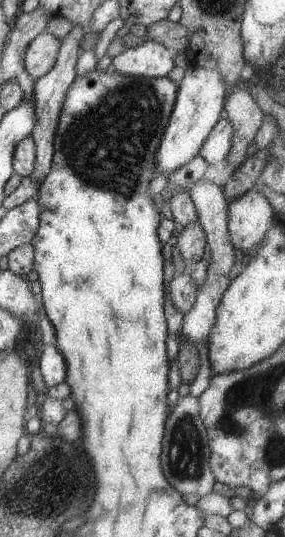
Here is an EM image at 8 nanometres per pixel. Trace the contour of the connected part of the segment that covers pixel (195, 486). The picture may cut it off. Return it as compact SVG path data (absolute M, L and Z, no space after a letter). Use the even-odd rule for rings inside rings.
M191 395L179 396L175 406L168 411L161 437L160 467L165 480L182 494L205 496L212 491L214 478L209 464L206 430L199 420L199 402Z

